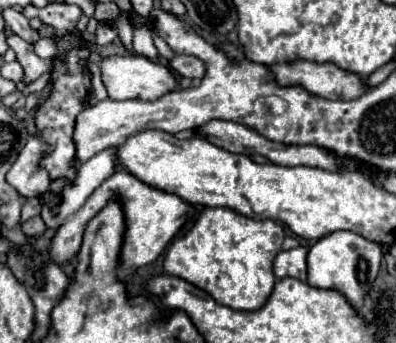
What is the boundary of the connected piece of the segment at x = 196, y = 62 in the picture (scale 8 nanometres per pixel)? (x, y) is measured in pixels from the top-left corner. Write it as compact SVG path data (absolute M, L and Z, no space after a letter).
M177 55L169 67L177 73L177 75L183 75L183 77L203 77L205 75L205 61L199 59L199 57L193 57L193 55Z

